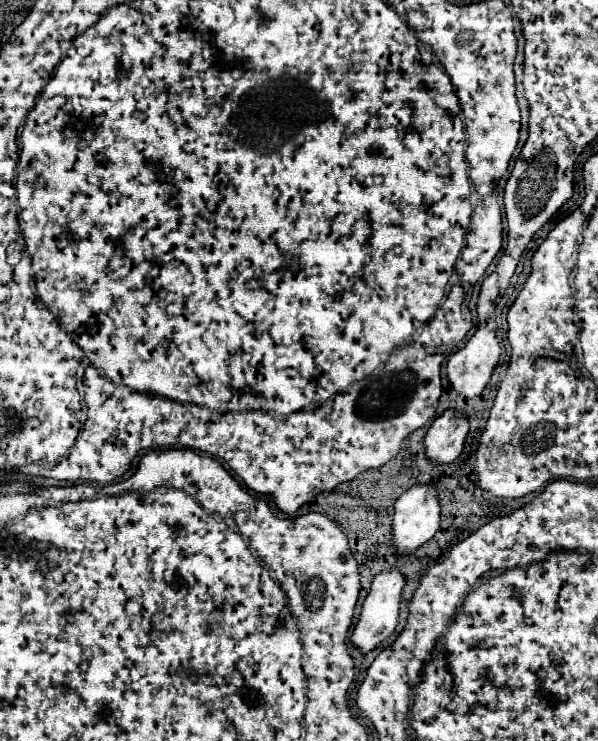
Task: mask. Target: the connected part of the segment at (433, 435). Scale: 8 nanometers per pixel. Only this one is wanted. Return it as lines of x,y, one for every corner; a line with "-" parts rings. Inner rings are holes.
457,409
439,415
425,435
427,457
435,463
453,463
461,453
469,433
469,419

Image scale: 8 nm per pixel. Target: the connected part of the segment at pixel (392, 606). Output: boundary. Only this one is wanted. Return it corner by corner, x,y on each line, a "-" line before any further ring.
387,569
375,575
373,583
371,583
371,591
363,603
361,609
361,617
353,629
351,635
351,643
355,647
359,647
361,651
371,651
375,647
379,647
385,639
389,639
397,627
397,617
399,617
399,603
401,603
401,591
405,587
405,577
401,575
399,569

